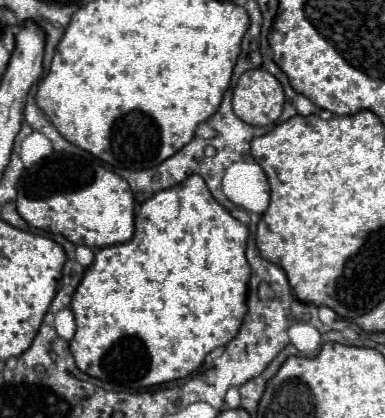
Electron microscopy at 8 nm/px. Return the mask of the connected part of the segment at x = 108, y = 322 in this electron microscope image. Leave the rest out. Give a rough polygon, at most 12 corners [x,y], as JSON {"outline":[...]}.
{"outline":[[200,175],[72,297],[78,369],[184,379],[246,315],[248,227]]}

